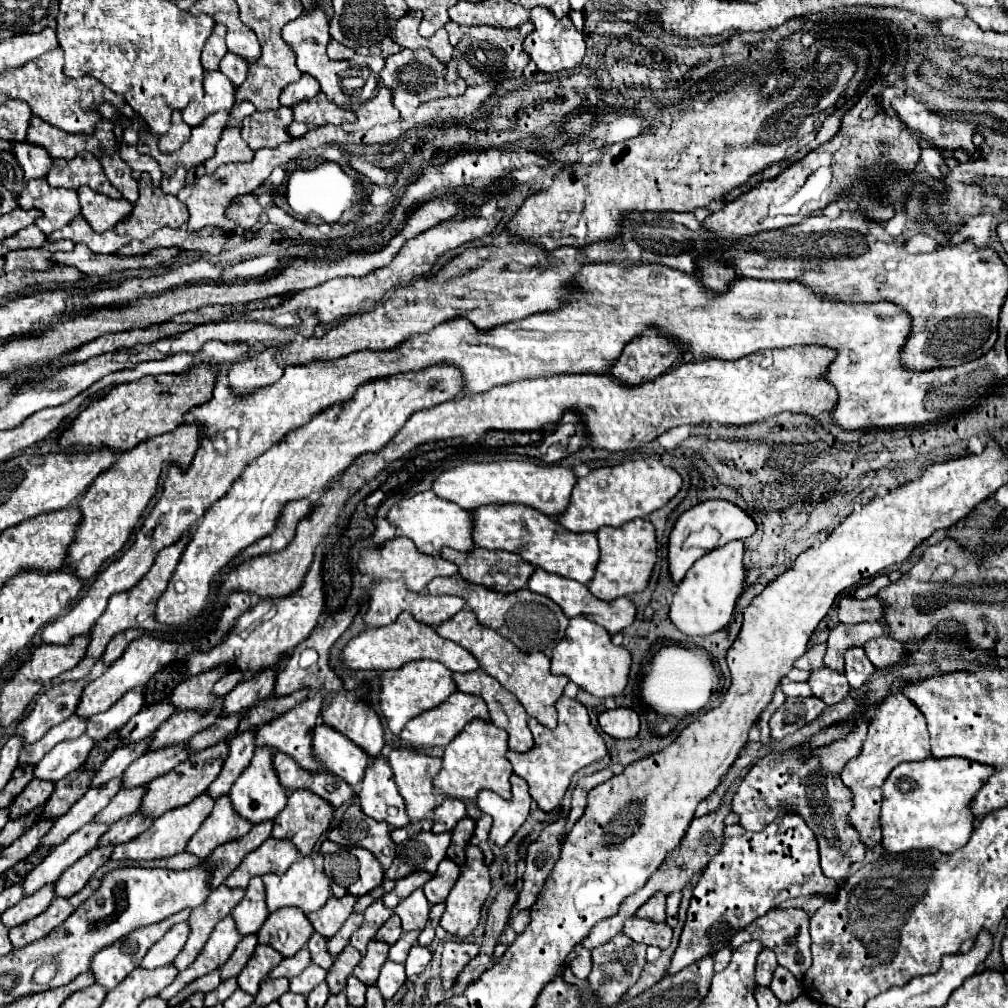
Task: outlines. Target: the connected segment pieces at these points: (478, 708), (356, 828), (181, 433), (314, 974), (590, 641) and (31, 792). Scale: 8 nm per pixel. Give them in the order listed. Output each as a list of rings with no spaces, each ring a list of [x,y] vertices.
[[[456,691],[448,701],[444,701],[442,705],[438,705],[438,709],[430,709],[428,713],[422,713],[420,717],[414,717],[404,731],[400,733],[400,737],[412,745],[428,745],[428,747],[446,747],[462,729],[468,721],[472,719],[482,719],[482,721],[490,721],[488,715],[488,707],[484,703],[482,697],[476,695],[468,695],[468,693],[460,693]]]
[[[350,805],[346,809],[346,813],[342,815],[342,821],[328,831],[328,839],[334,841],[334,843],[338,843],[338,845],[358,845],[358,847],[370,849],[378,857],[378,861],[382,863],[382,869],[388,869],[392,865],[394,857],[396,857],[396,845],[390,839],[390,827],[388,827],[388,823],[374,821],[372,817],[368,817],[360,809],[360,805]]]
[[[196,423],[180,425],[180,429],[174,429],[172,433],[152,437],[148,441],[142,441],[136,449],[122,453],[108,471],[100,473],[94,479],[94,483],[88,487],[88,491],[80,499],[82,521],[66,561],[66,565],[74,569],[74,573],[82,581],[88,581],[102,567],[104,561],[108,561],[112,555],[116,555],[124,547],[132,529],[136,527],[144,509],[148,507],[150,499],[158,491],[162,465],[174,463],[174,465],[180,465],[182,471],[186,471],[198,447],[200,447],[198,425]]]
[[[310,963],[300,975],[290,979],[290,991],[292,993],[302,993],[308,995],[318,983],[322,983],[326,977],[326,971],[314,963]]]
[[[574,617],[570,619],[568,633],[560,645],[552,651],[552,673],[566,675],[570,681],[574,681],[578,687],[588,691],[594,697],[616,697],[624,691],[628,683],[632,657],[630,651],[624,647],[616,647],[610,641],[610,635],[604,627],[588,621],[586,617]]]
[[[32,779],[24,791],[16,797],[16,801],[12,801],[10,805],[10,817],[22,817],[22,813],[30,813],[32,809],[44,805],[48,801],[48,797],[54,791],[54,783],[52,781],[44,781],[44,779]]]

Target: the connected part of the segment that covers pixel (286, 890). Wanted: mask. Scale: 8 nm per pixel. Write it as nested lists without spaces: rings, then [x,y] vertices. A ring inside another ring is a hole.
[[[300,857],[286,873],[268,873],[262,879],[270,911],[298,907],[304,913],[310,913],[320,909],[330,897],[330,879],[324,871],[314,867],[312,857]]]

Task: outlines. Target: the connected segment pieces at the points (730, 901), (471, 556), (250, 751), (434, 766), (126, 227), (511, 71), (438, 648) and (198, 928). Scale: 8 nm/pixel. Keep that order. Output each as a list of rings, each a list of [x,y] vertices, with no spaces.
[[[800,815],[776,817],[758,833],[740,829],[739,824],[726,827],[722,849],[712,857],[698,885],[692,889],[692,899],[696,901],[690,901],[688,919],[668,973],[684,969],[700,957],[714,955],[716,949],[730,941],[732,933],[744,929],[782,901],[800,895],[822,895],[832,901],[836,899],[838,887],[838,881],[822,875],[816,837]]]
[[[476,547],[468,553],[460,553],[456,549],[442,549],[440,553],[446,561],[454,563],[460,567],[460,575],[470,581],[470,583],[480,583],[492,591],[498,591],[498,593],[516,593],[520,589],[526,587],[528,579],[532,577],[534,573],[534,565],[528,563],[528,561],[522,561],[520,557],[516,557],[514,553],[508,553],[508,551],[488,551],[488,549],[482,549],[482,547]]]
[[[248,729],[244,733],[230,737],[230,755],[224,761],[220,775],[214,779],[214,783],[208,789],[210,797],[216,799],[220,795],[228,795],[236,777],[248,767],[254,755],[254,749],[256,749],[256,729]]]
[[[394,749],[388,755],[388,763],[394,771],[398,791],[406,801],[406,813],[410,821],[424,819],[436,807],[432,779],[440,771],[442,761],[412,749]]]
[[[142,175],[138,185],[140,197],[134,203],[130,215],[114,225],[116,233],[142,241],[162,227],[180,229],[188,221],[186,205],[178,201],[178,197],[164,193],[160,187],[154,187],[148,175]]]
[[[526,21],[514,29],[470,27],[468,33],[460,39],[460,43],[454,47],[454,57],[448,65],[452,65],[456,69],[456,75],[462,77],[468,85],[480,85],[480,83],[488,83],[488,81],[520,77],[524,65],[530,61],[528,53],[522,49],[522,43],[530,31],[532,31],[530,21]]]
[[[402,613],[394,623],[378,629],[366,629],[358,637],[354,637],[346,647],[344,647],[344,663],[358,671],[358,669],[378,669],[378,671],[388,671],[388,669],[400,669],[402,665],[418,659],[434,659],[444,663],[450,671],[458,673],[468,673],[480,669],[476,657],[466,651],[462,645],[448,641],[436,633],[432,625],[420,623],[412,617],[412,613]]]
[[[220,885],[216,889],[212,889],[212,893],[208,895],[208,899],[192,909],[190,915],[190,925],[192,925],[192,933],[184,945],[184,949],[180,951],[180,955],[176,957],[174,965],[176,969],[186,969],[194,957],[198,957],[198,953],[202,951],[202,947],[206,945],[210,933],[214,931],[214,925],[224,919],[226,915],[230,915],[230,911],[242,901],[244,897],[244,889],[230,889],[226,885]]]

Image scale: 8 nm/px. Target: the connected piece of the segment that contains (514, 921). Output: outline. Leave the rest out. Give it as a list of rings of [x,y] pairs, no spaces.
[[[518,911],[518,913],[512,913],[510,917],[510,927],[516,931],[516,933],[522,933],[528,925],[528,911]]]

